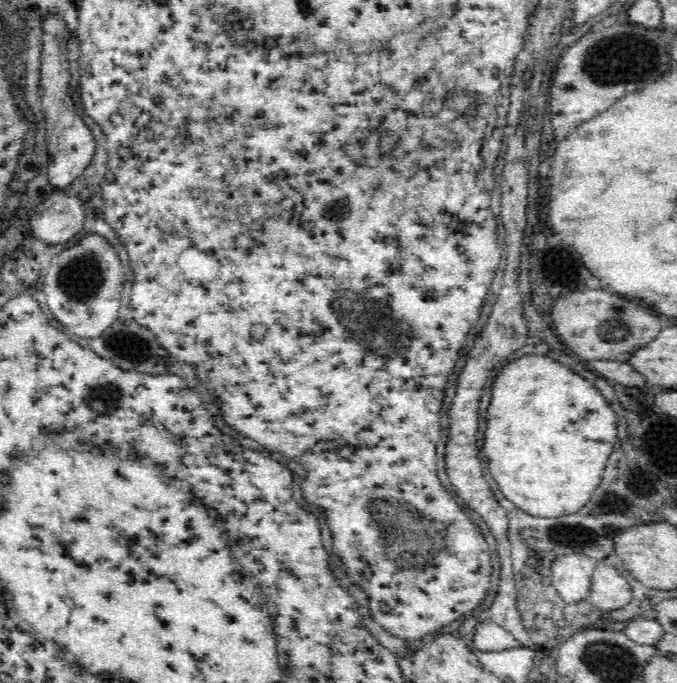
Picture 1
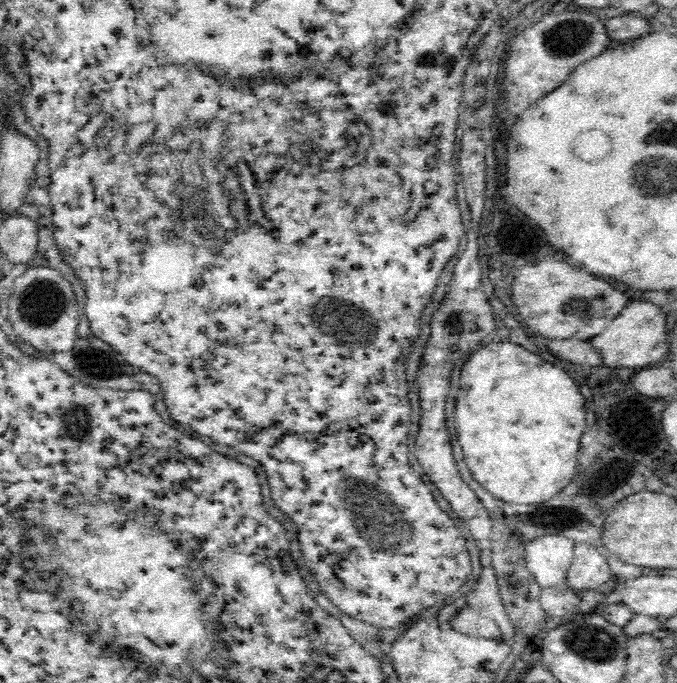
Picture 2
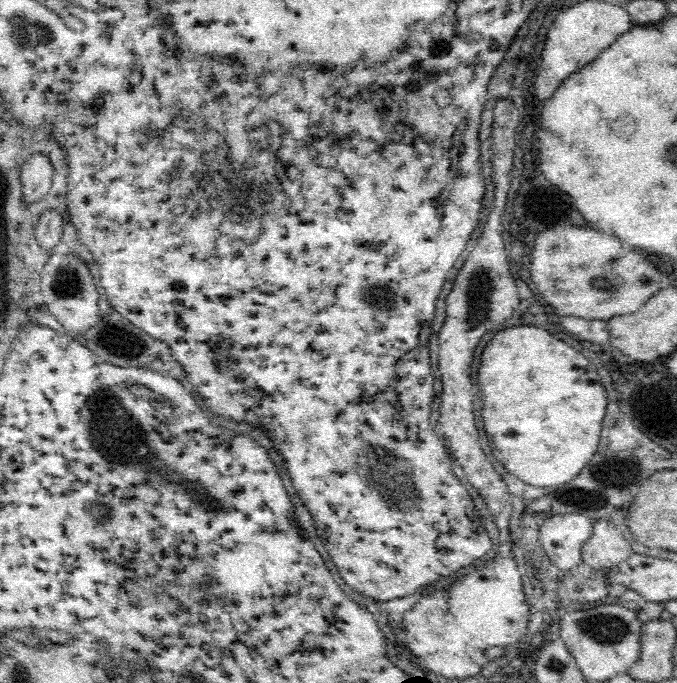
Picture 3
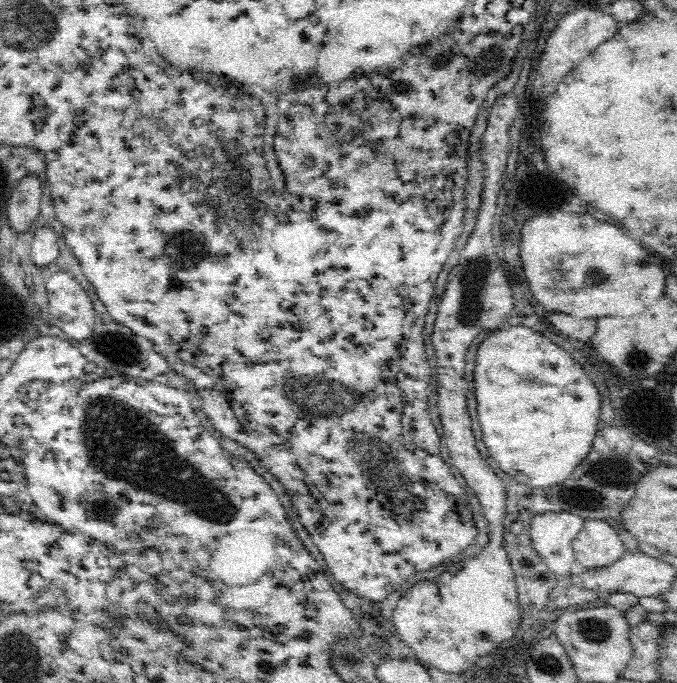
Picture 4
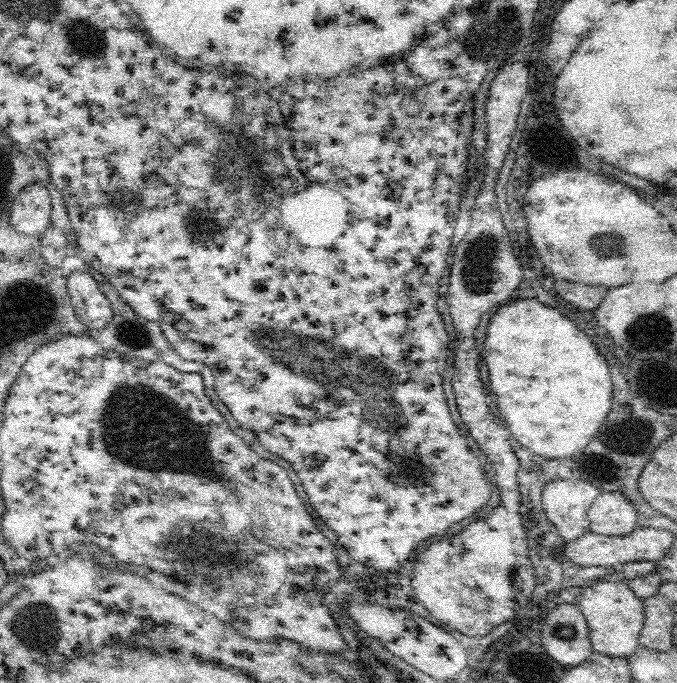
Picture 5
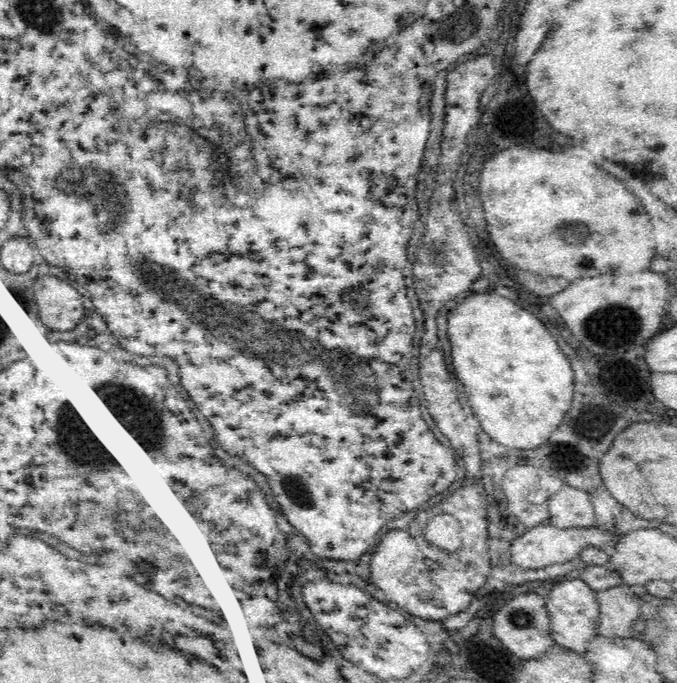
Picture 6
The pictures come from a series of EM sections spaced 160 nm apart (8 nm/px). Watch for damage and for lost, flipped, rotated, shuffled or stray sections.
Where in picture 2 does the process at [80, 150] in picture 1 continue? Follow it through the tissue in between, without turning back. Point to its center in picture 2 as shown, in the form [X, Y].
[19, 157]

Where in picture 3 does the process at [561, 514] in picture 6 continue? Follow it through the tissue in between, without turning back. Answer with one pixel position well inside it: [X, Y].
[605, 548]

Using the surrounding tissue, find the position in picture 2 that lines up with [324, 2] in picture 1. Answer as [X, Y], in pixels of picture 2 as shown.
[275, 1]

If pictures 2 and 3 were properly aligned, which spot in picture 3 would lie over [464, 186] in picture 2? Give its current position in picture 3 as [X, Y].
[497, 165]

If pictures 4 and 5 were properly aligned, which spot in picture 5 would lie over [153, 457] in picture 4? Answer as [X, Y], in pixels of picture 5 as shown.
[173, 438]

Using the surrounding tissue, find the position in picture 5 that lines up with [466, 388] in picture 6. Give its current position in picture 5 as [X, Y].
[496, 397]

